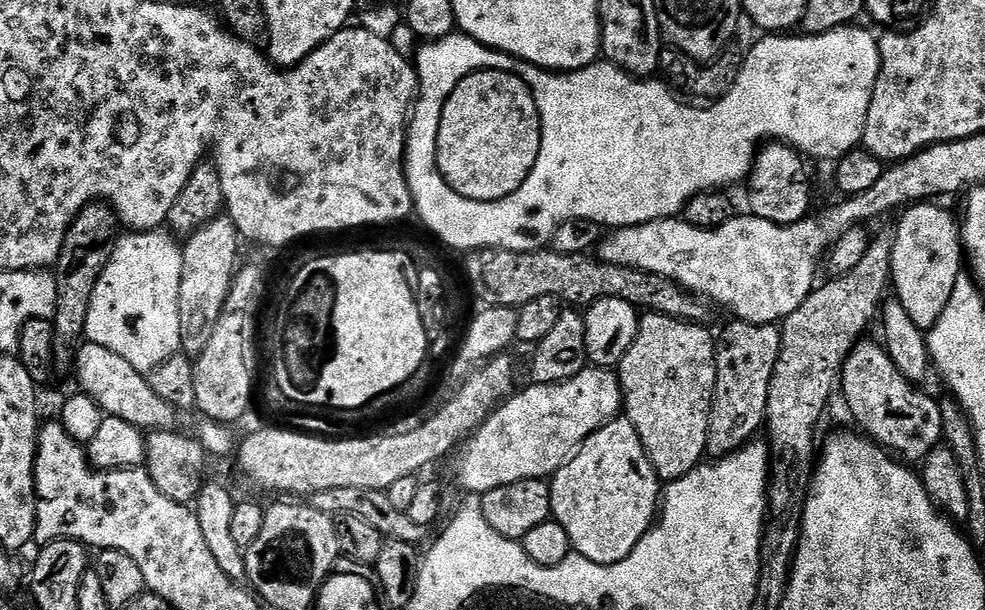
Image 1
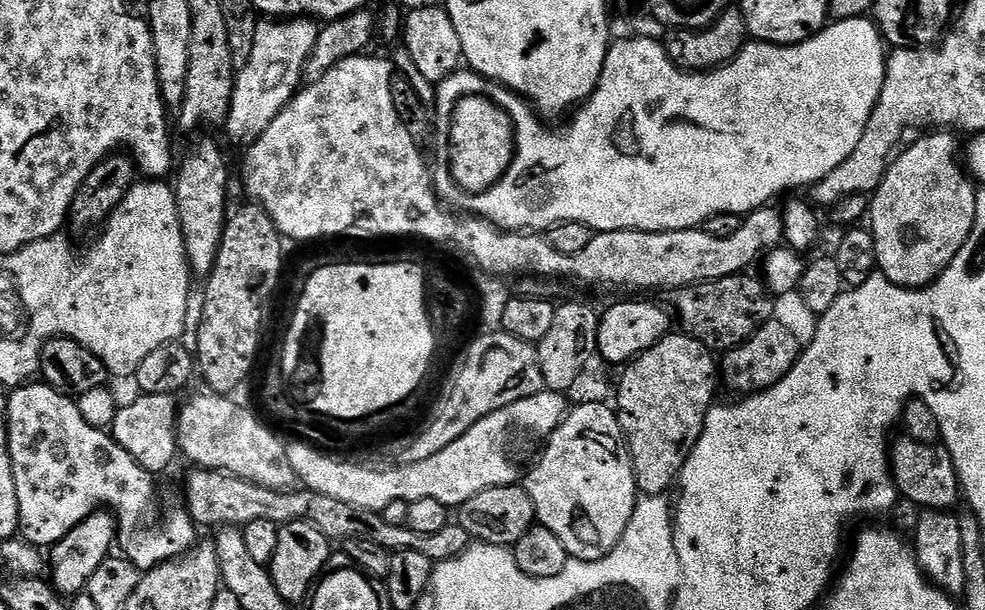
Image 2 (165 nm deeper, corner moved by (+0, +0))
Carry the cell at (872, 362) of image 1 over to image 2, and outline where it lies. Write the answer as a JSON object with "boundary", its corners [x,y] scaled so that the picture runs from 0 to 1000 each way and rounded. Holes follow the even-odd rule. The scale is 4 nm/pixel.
{"boundary":[[[915,713],[915,721],[907,720],[904,728],[904,766],[906,770],[906,787],[910,793],[911,808],[918,813],[926,826],[931,826],[931,834],[945,836],[948,839],[961,839],[970,834],[971,825],[976,825],[977,802],[975,798],[975,782],[971,770],[971,759],[966,756],[966,746],[961,734],[953,726],[941,728],[930,723],[928,718]]]}

